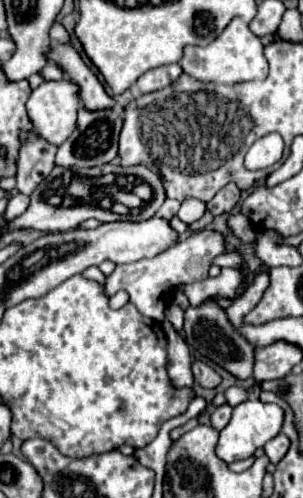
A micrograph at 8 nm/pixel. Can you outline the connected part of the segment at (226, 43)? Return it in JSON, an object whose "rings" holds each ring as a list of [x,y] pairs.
{"rings":[[[235,17],[225,31],[205,47],[187,45],[183,57],[179,61],[183,73],[189,77],[203,81],[203,83],[219,83],[219,85],[233,85],[233,83],[261,83],[269,74],[269,64],[263,55],[263,43],[257,35],[251,33],[249,25]]]}

